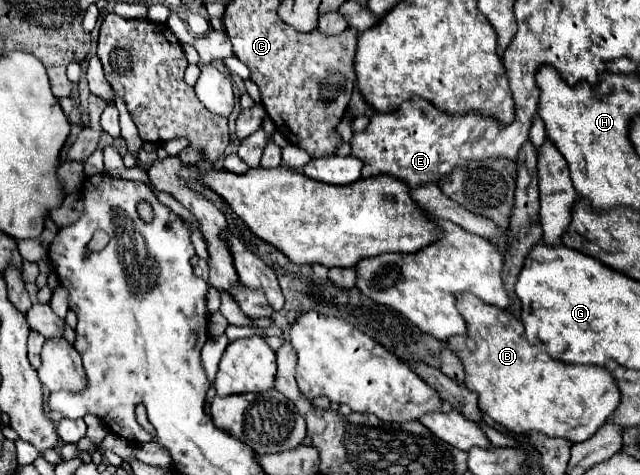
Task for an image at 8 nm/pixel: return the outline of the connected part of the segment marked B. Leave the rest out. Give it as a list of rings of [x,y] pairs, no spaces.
[[[465,293],[459,297],[459,311],[463,313],[463,319],[467,321],[469,333],[467,337],[473,341],[473,349],[469,347],[465,337],[449,337],[451,349],[457,353],[457,357],[465,365],[465,385],[479,395],[479,409],[487,413],[495,423],[511,429],[513,433],[545,433],[549,437],[561,437],[571,443],[587,441],[595,435],[595,431],[605,425],[605,421],[611,417],[611,413],[617,409],[621,401],[621,391],[615,383],[615,377],[605,367],[591,367],[591,365],[567,365],[563,361],[557,361],[549,357],[539,347],[529,345],[525,337],[525,325],[521,317],[487,305],[479,301],[475,295]]]

